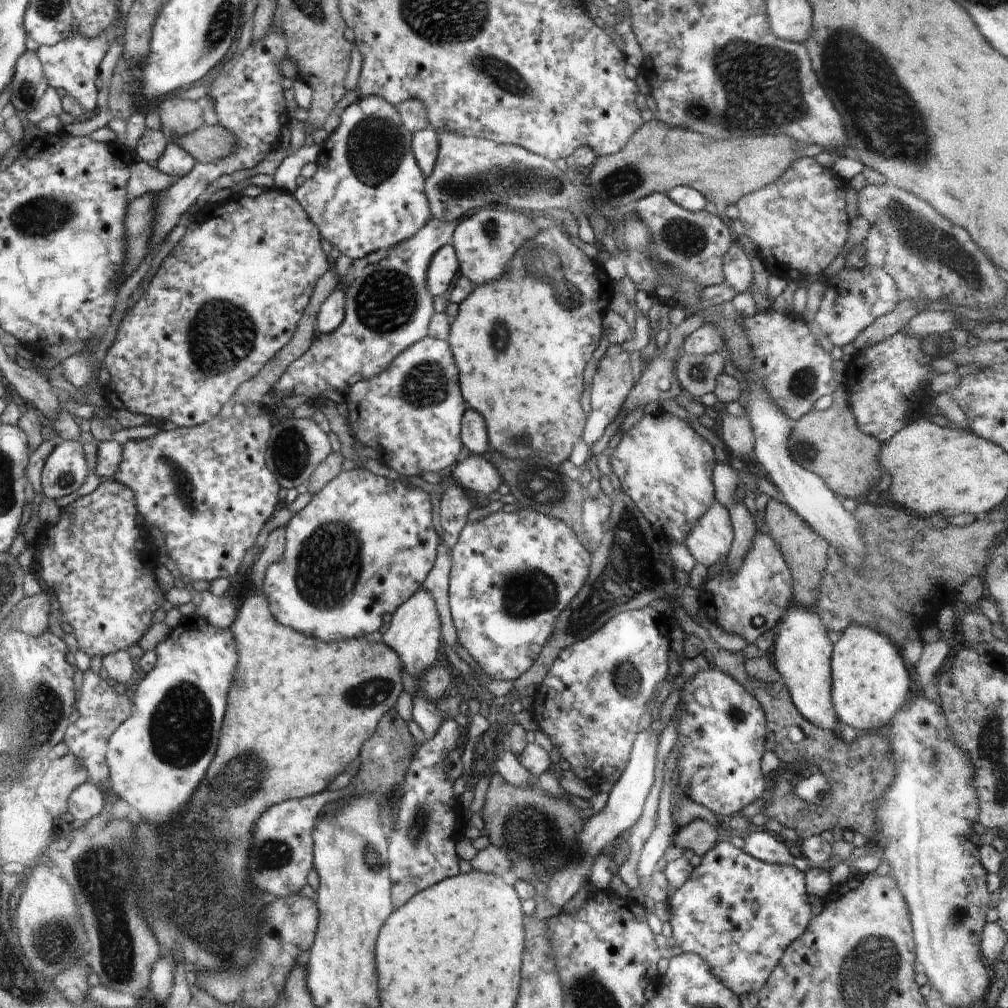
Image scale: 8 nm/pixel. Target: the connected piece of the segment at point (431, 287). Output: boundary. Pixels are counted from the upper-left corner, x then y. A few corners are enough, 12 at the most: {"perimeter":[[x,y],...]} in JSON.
{"perimeter":[[450,244],[432,256],[427,272],[432,297],[447,296],[459,273]]}

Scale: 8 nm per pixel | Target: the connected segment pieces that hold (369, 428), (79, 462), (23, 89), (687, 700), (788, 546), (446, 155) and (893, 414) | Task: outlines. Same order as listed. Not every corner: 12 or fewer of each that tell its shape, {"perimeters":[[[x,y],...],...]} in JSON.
{"perimeters":[[[427,336],[352,386],[351,433],[400,475],[457,463],[466,402]],[[78,442],[46,458],[42,491],[52,500],[77,492],[88,466]],[[35,52],[14,68],[9,111],[38,107],[49,83]],[[718,666],[682,688],[679,787],[720,819],[764,796],[760,702]],[[770,498],[762,525],[792,578],[792,601],[813,608],[828,540]],[[440,132],[432,218],[504,204],[587,211],[590,194],[516,145]],[[920,336],[847,357],[842,391],[882,444],[936,374]]]}

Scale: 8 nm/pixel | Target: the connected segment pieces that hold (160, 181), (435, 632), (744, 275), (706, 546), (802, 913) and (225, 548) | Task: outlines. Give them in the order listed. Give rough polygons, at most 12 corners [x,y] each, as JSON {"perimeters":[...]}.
{"perimeters":[[[137,158],[126,200],[167,190],[176,177]],[[420,590],[392,614],[384,644],[420,680],[436,662],[441,621]],[[738,242],[722,258],[725,282],[738,293],[753,284],[750,258]],[[716,498],[684,538],[707,569],[730,551],[733,528]],[[720,840],[666,901],[675,949],[759,993],[814,919],[805,874]],[[270,420],[123,445],[182,577],[232,578],[278,504]]]}

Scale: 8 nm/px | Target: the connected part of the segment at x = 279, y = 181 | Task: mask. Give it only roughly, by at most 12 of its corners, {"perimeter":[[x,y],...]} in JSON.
{"perimeter":[[304,144],[285,158],[274,176],[276,188],[293,194],[294,181],[321,146]]}

